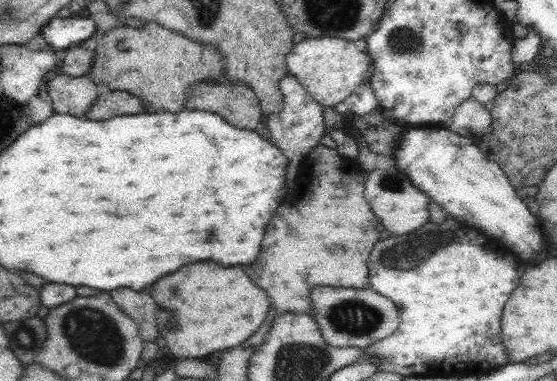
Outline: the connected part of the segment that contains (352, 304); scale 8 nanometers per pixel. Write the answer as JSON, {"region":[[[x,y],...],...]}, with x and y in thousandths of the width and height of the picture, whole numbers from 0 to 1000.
{"region":[[[575,751],[555,761],[558,808],[548,824],[567,843],[582,892],[598,913],[657,916],[664,903],[702,882],[718,848],[718,811],[668,753],[654,759]]]}

